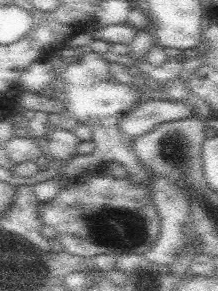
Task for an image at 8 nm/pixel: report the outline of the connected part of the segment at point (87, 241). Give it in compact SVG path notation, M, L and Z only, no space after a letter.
M108 171L61 188L53 199L38 205L41 221L55 230L56 244L71 255L93 258L102 254L142 255L156 243L161 218L144 183L115 178Z

